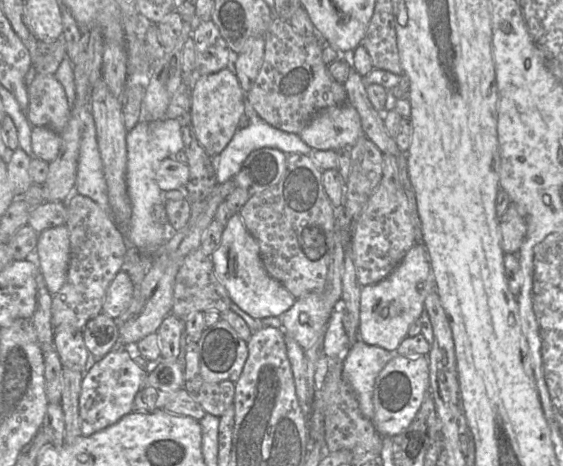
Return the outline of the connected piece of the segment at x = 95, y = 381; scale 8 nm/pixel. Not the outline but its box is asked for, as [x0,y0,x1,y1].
[79,349,147,437]

